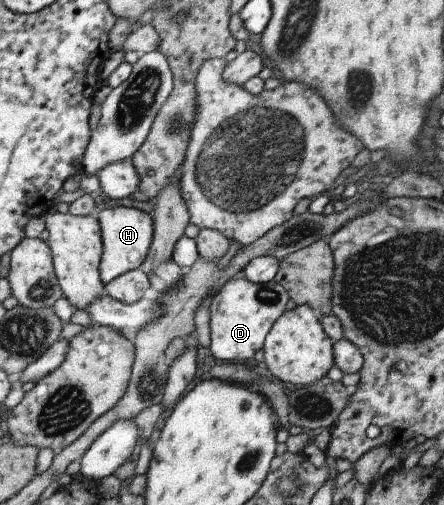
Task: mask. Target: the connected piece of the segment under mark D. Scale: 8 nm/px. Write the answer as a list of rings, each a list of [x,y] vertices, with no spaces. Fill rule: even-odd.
[[[232,277],[215,292],[209,307],[209,351],[214,359],[223,362],[251,362],[256,350],[263,347],[263,340],[272,323],[282,314],[287,292],[277,283],[253,283],[246,277]]]

